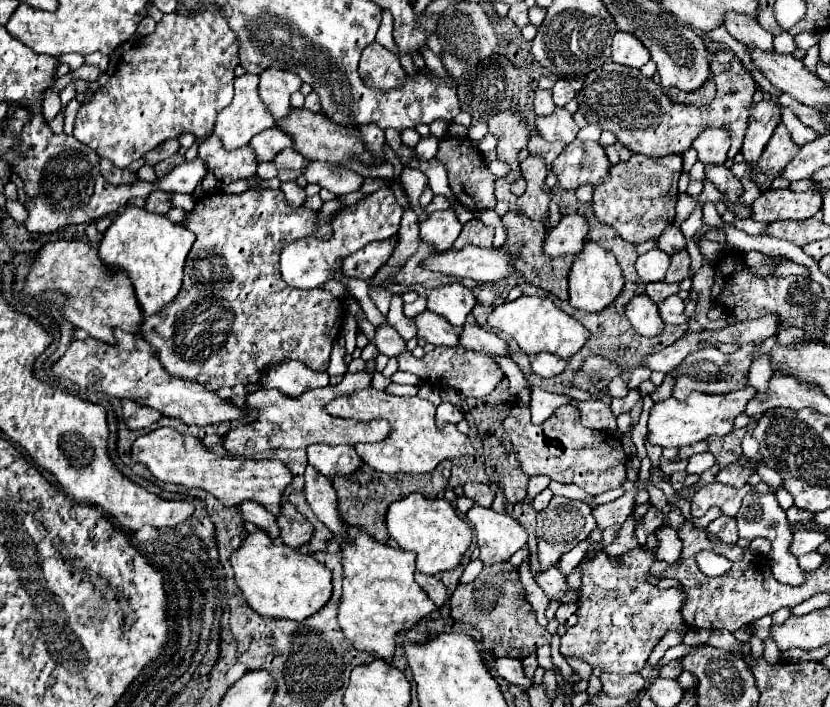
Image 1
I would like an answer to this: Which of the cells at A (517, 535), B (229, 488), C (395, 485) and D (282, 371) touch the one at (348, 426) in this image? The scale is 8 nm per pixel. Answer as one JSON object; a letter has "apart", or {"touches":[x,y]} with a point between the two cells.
{"A":"apart","B":{"touches":[239,456]},"C":"apart","D":{"touches":[294,396]}}

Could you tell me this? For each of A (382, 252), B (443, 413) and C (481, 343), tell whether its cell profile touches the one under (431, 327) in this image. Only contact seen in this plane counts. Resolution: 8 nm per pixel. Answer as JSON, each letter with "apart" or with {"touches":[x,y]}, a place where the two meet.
{"A":"apart","B":"apart","C":{"touches":[457,336]}}

